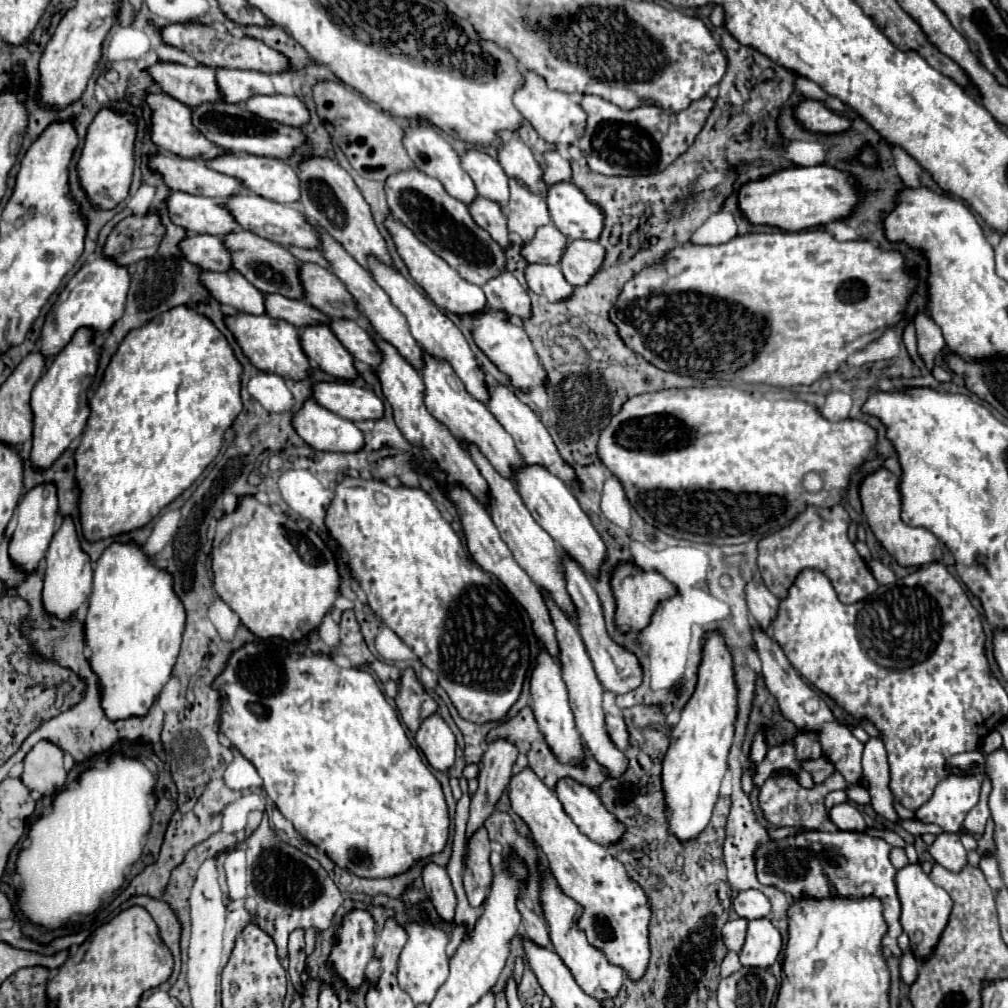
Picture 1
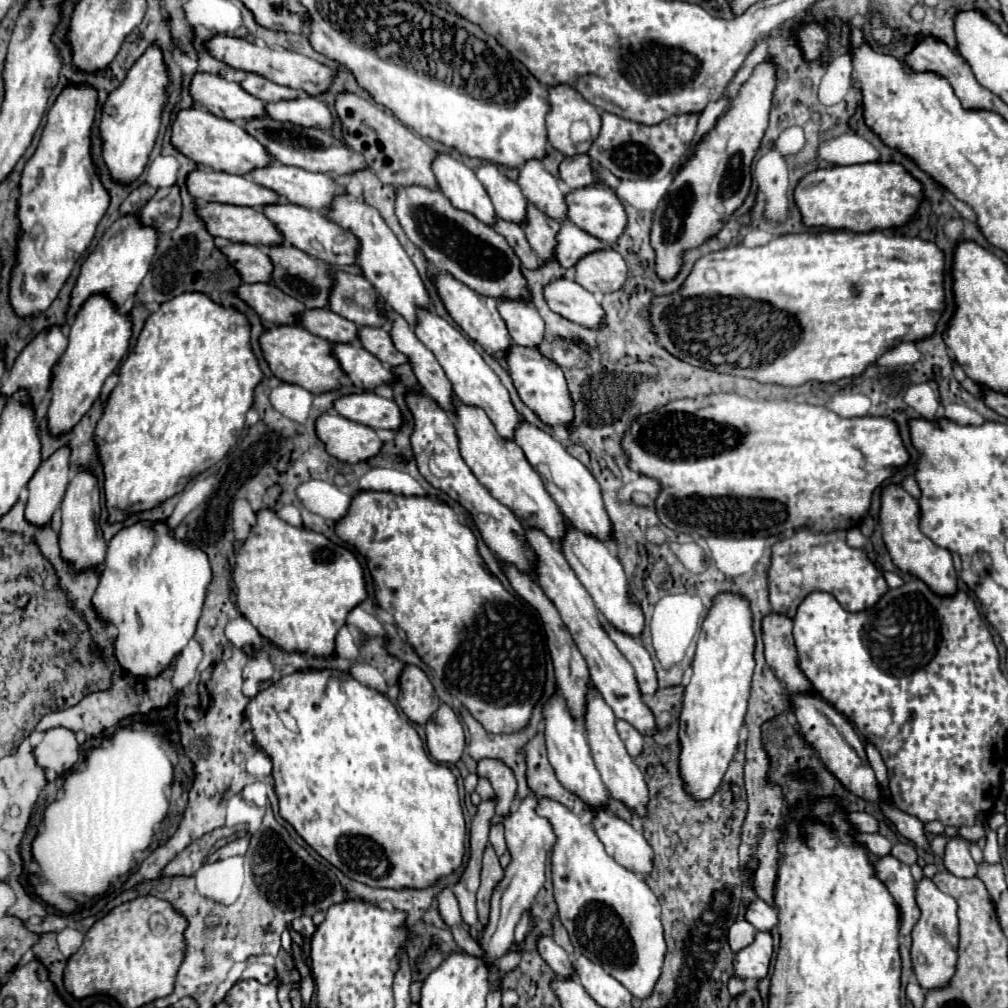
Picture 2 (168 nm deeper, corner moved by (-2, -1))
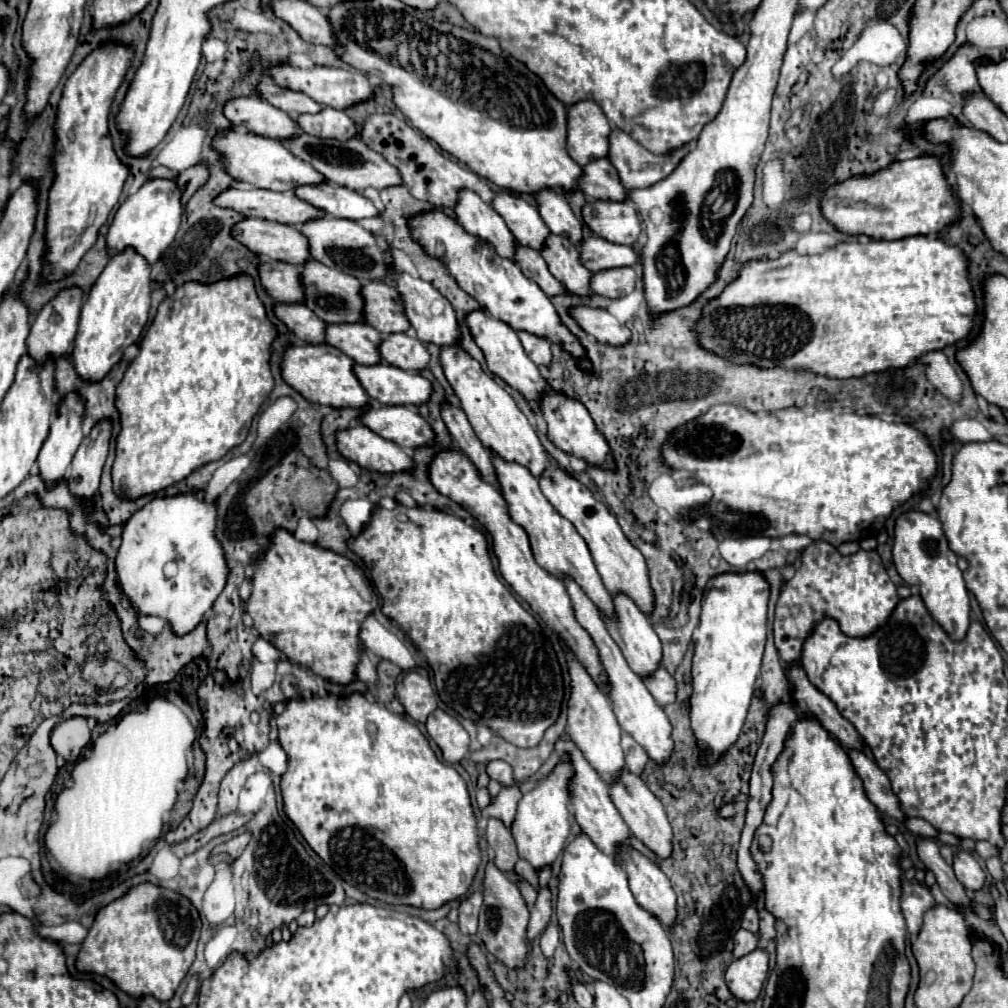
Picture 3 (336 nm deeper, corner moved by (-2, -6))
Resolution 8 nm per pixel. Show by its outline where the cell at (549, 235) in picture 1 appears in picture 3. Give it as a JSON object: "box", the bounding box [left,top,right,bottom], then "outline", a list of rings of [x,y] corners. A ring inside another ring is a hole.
{"box":[581,237,637,273],"outline":[[[587,237],[581,245],[581,261],[593,273],[613,267],[633,267],[637,265],[637,259],[633,247],[609,243],[601,237]]]}

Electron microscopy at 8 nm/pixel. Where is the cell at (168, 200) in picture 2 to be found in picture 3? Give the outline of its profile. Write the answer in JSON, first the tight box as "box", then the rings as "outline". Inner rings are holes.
{"box":[177,163,209,203],"outline":[[[197,163],[197,165],[193,165],[191,169],[185,169],[183,173],[179,173],[179,175],[177,175],[177,183],[179,183],[181,189],[185,189],[185,191],[183,191],[183,203],[187,203],[189,197],[191,197],[199,187],[203,187],[207,179],[209,179],[209,165],[207,165],[207,163]]]}

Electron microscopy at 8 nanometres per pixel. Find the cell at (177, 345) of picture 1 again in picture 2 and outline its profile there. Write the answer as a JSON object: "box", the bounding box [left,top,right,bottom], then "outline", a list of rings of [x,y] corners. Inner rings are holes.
{"box":[93,292,263,522],"outline":[[[185,292],[179,294],[177,298],[165,302],[159,306],[159,310],[155,314],[151,314],[145,320],[145,326],[137,338],[135,348],[129,352],[127,360],[121,364],[119,368],[119,382],[113,388],[103,416],[97,422],[95,434],[93,434],[93,442],[97,446],[97,454],[99,454],[99,462],[103,466],[103,474],[105,474],[105,482],[103,482],[103,490],[105,490],[105,506],[107,506],[107,514],[109,514],[109,522],[125,522],[131,514],[135,512],[143,512],[143,510],[151,510],[157,508],[159,504],[163,504],[167,498],[179,494],[185,488],[185,482],[195,478],[197,474],[205,472],[207,468],[211,468],[213,464],[217,464],[227,452],[229,448],[235,444],[237,434],[243,430],[245,424],[245,414],[253,404],[253,390],[259,384],[259,380],[263,378],[263,372],[257,366],[257,360],[251,352],[249,346],[249,324],[245,320],[245,316],[237,310],[231,308],[223,308],[219,304],[215,304],[213,300],[209,300],[205,294],[197,294],[197,292]]]}

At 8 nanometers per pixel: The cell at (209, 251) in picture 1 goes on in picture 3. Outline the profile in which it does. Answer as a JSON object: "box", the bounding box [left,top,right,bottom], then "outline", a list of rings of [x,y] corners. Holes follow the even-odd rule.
{"box":[259,259,303,303],"outline":[[[263,259],[259,267],[261,283],[277,303],[303,303],[303,283],[299,281],[299,273],[301,273],[299,267],[271,259]]]}

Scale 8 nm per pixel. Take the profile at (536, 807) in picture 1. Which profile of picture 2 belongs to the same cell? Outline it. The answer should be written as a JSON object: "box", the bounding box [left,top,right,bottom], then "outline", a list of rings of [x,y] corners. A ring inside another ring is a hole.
{"box":[539,798,665,998],"outline":[[[539,798],[539,816],[547,818],[557,840],[551,850],[551,876],[559,918],[577,954],[601,964],[633,996],[647,998],[661,974],[665,940],[661,906],[643,878],[623,868],[603,850],[591,824],[585,824],[563,804]]]}

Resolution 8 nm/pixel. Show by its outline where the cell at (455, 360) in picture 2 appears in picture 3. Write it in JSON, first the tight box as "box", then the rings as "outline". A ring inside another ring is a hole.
{"box":[441,347,551,479],"outline":[[[443,347],[441,363],[443,363],[443,371],[445,371],[451,387],[455,389],[457,397],[461,399],[463,411],[465,411],[471,427],[475,429],[475,435],[485,445],[485,449],[489,449],[493,455],[501,457],[503,461],[511,461],[511,463],[519,463],[519,465],[527,467],[539,479],[543,475],[543,469],[547,469],[547,465],[551,465],[551,457],[547,455],[535,429],[529,425],[527,417],[519,411],[519,407],[515,405],[511,395],[505,389],[501,389],[481,369],[481,365],[473,357],[469,357],[461,347]]]}

